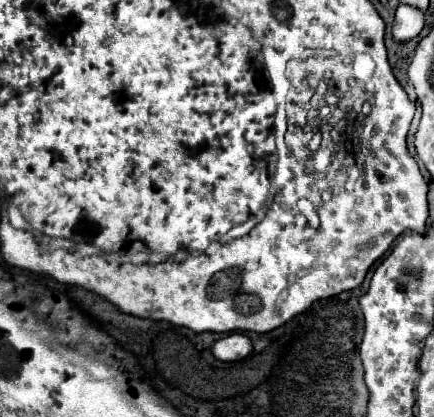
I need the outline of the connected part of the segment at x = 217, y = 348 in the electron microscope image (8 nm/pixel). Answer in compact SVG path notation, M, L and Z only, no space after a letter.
M227 334L211 346L211 352L221 362L243 360L251 352L251 340L245 334Z

